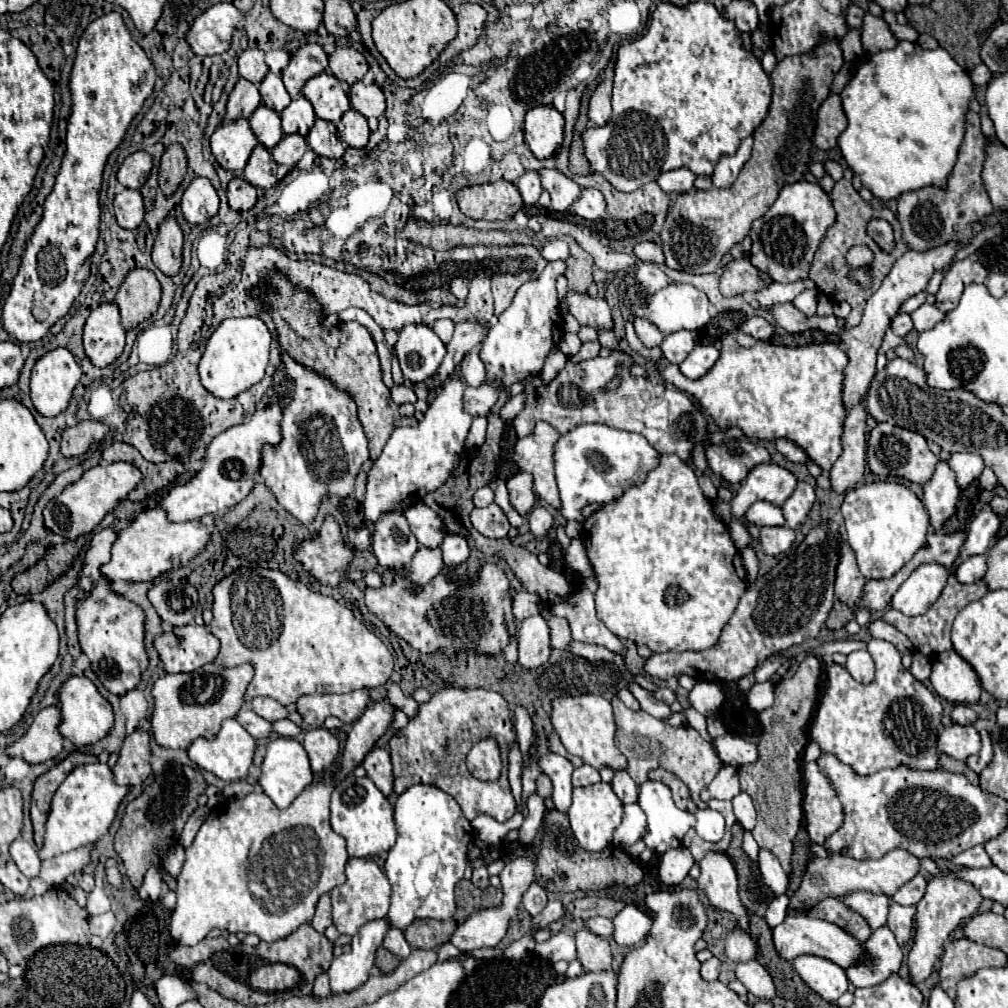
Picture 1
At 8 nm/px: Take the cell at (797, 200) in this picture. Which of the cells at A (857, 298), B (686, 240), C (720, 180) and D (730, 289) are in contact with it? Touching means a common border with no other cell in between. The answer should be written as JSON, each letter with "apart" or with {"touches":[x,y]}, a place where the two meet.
{"A":{"touches":[825,233]},"B":{"touches":[773,203]},"C":"apart","D":{"touches":[758,268]}}

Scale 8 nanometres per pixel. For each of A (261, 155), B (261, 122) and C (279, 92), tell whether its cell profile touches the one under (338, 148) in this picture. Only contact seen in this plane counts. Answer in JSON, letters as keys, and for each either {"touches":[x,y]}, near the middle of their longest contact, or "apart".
{"A":"apart","B":"apart","C":"apart"}

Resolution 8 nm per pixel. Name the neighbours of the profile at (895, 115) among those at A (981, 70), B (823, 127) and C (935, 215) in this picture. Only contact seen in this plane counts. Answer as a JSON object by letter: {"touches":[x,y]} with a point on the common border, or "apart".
{"A":{"touches":[970,79]},"B":{"touches":[845,118]},"C":{"touches":[951,169]}}

